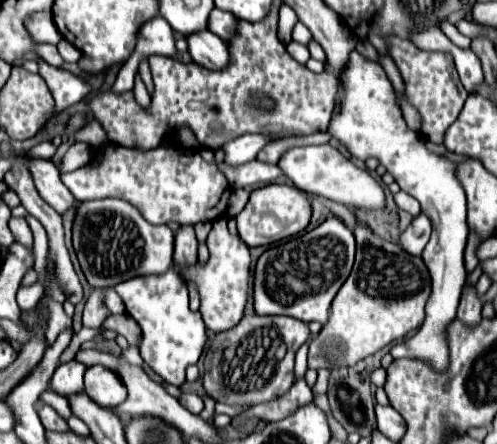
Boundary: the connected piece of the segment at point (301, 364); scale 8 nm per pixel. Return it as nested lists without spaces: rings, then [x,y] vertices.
[[[310,340],[304,343],[298,350],[295,356],[295,367],[294,367],[294,375],[295,380],[303,377],[308,369],[307,365],[307,354],[309,348]]]

